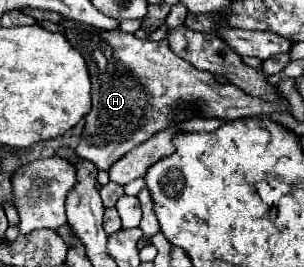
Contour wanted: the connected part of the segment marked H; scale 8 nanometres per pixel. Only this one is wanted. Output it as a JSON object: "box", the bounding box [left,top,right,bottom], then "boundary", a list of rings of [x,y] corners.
{"box":[60,19,288,171],"boundary":[[[64,19],[60,25],[70,45],[86,59],[92,79],[92,111],[86,117],[84,133],[94,133],[94,137],[106,141],[106,147],[102,145],[102,149],[98,149],[98,145],[86,145],[86,135],[82,133],[76,155],[94,161],[98,169],[110,171],[112,163],[122,159],[130,149],[144,143],[154,133],[174,127],[176,123],[170,119],[170,113],[178,99],[190,103],[200,117],[220,117],[228,121],[272,111],[288,111],[286,101],[266,103],[232,83],[220,85],[212,73],[198,71],[188,61],[180,59],[170,49],[168,41],[138,39],[120,29],[104,31],[80,25],[72,19]]]}

